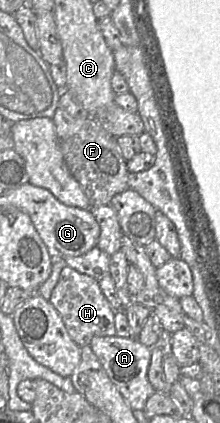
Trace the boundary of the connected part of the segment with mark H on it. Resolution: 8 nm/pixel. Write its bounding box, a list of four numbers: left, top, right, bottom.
[49,266,115,347]

